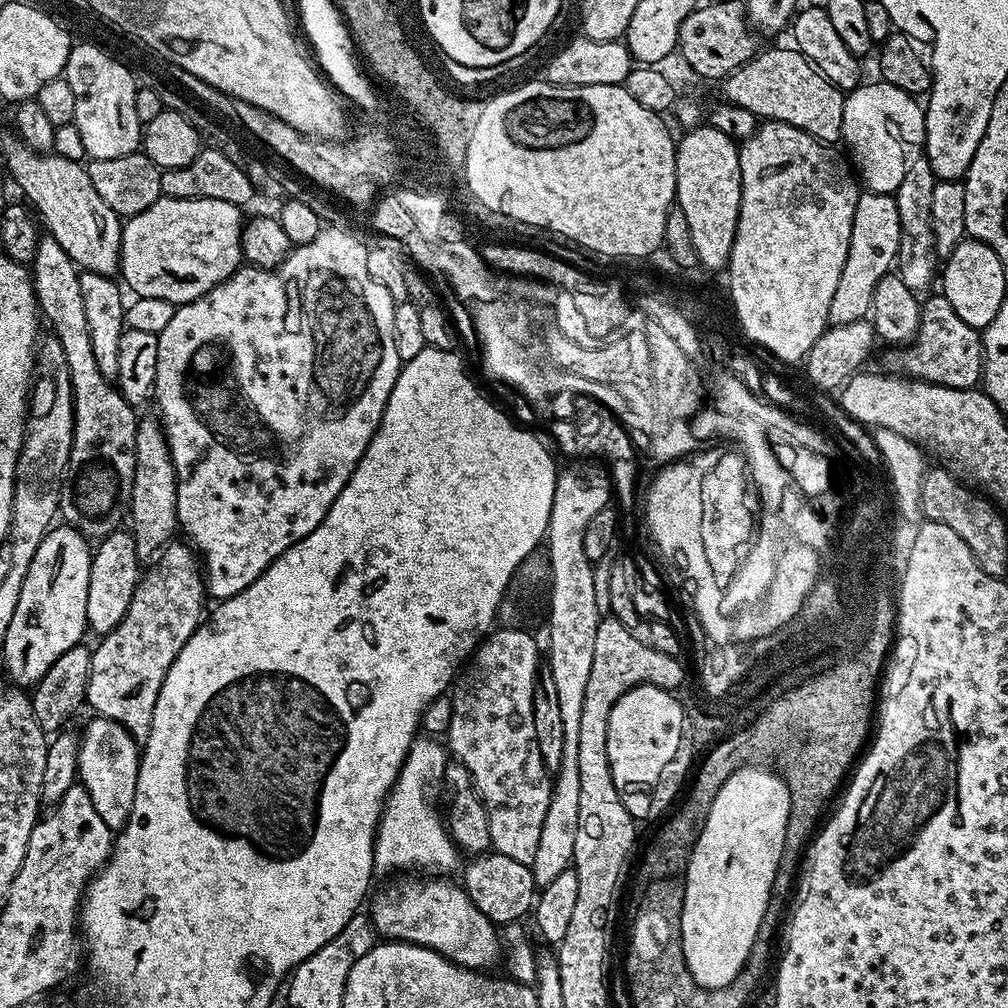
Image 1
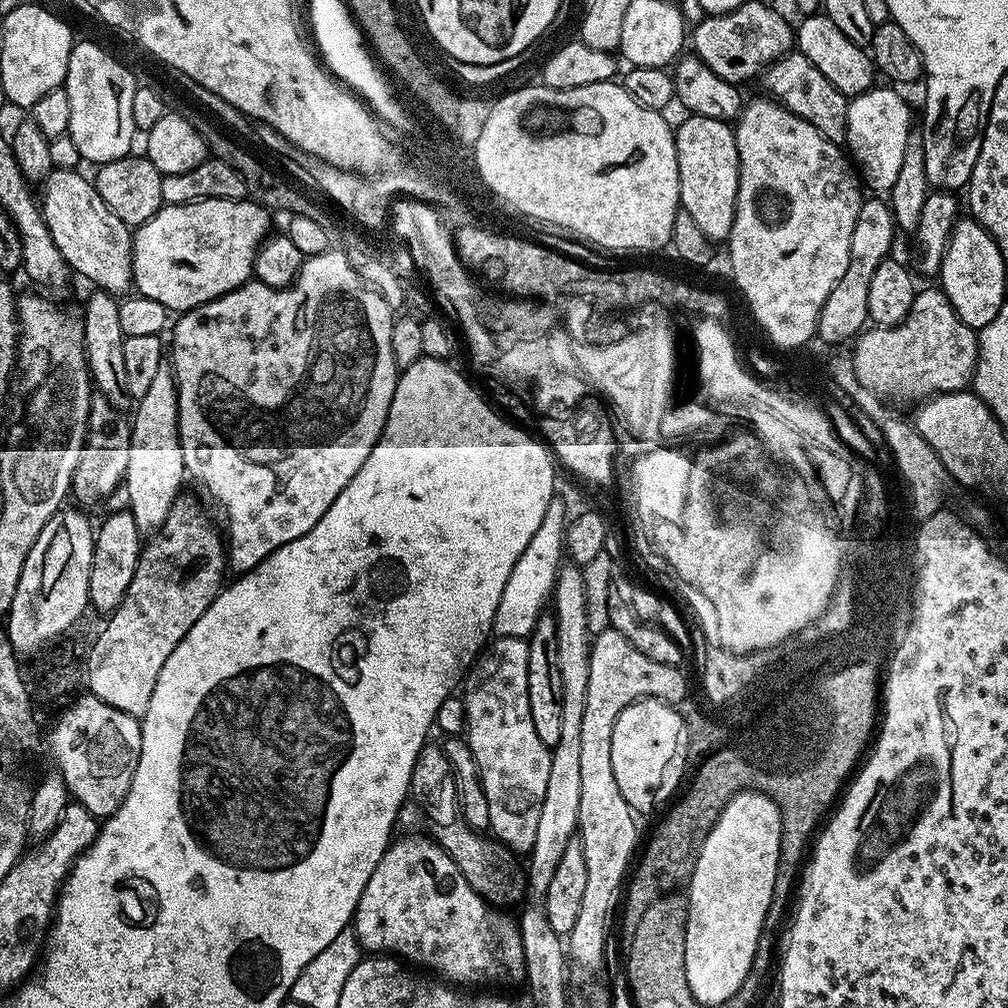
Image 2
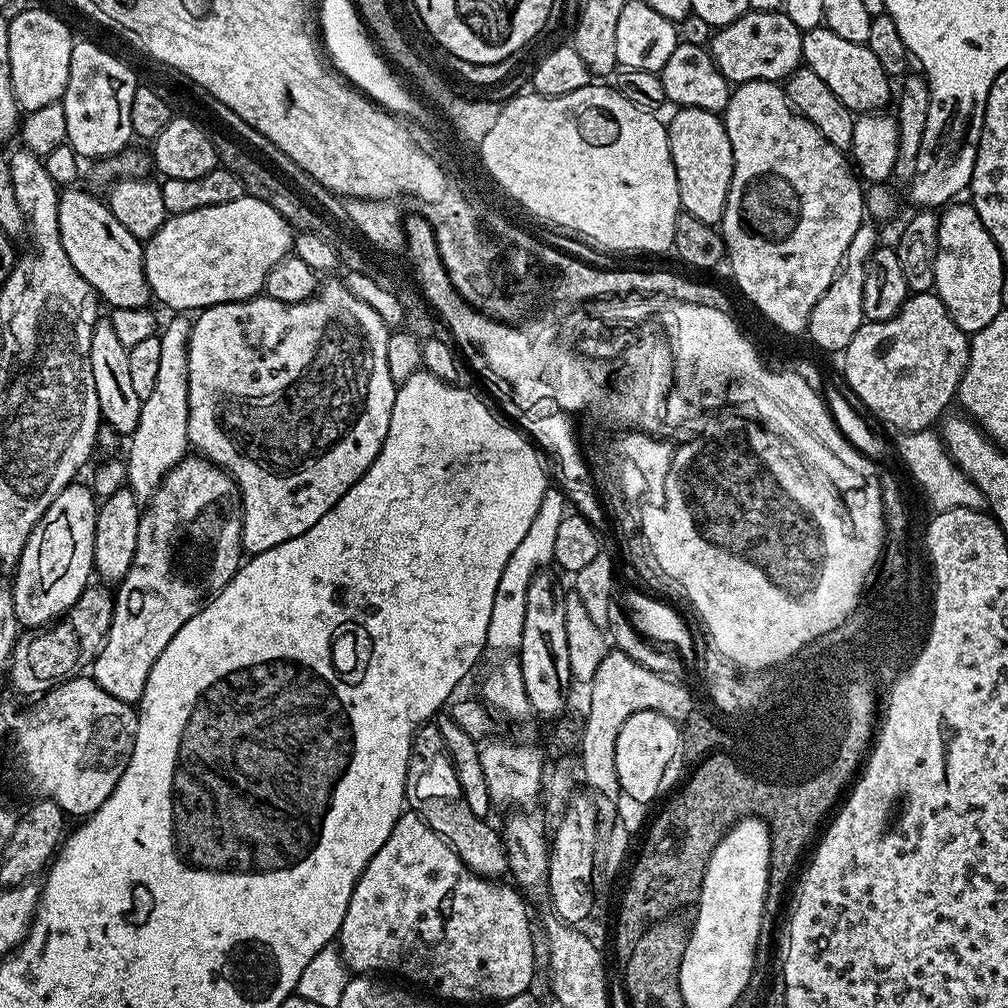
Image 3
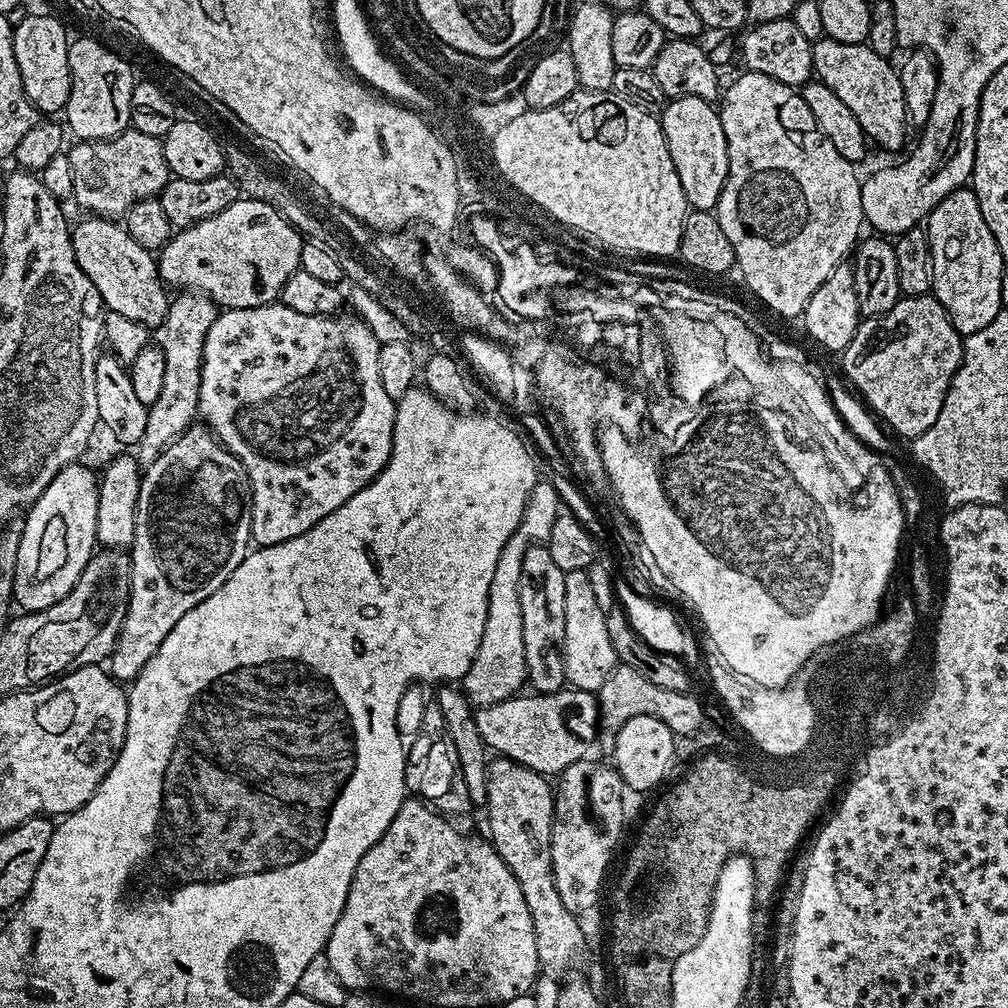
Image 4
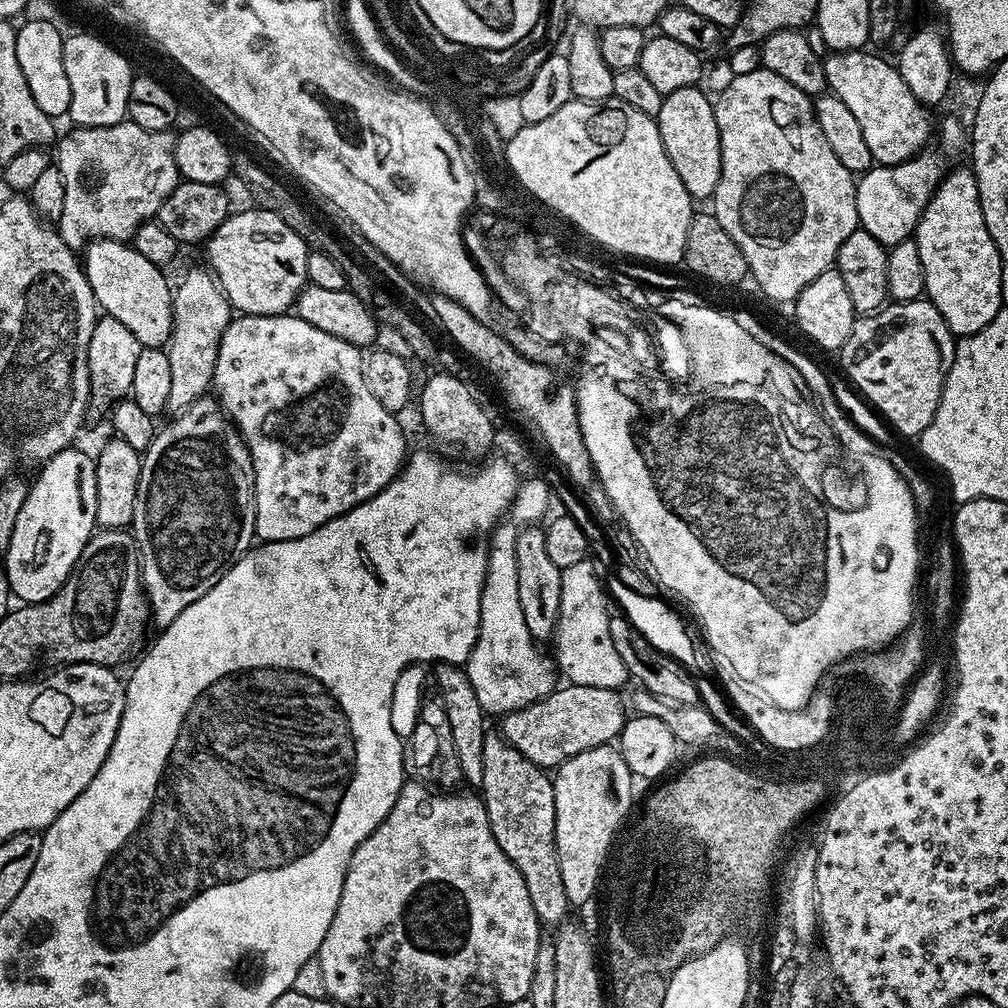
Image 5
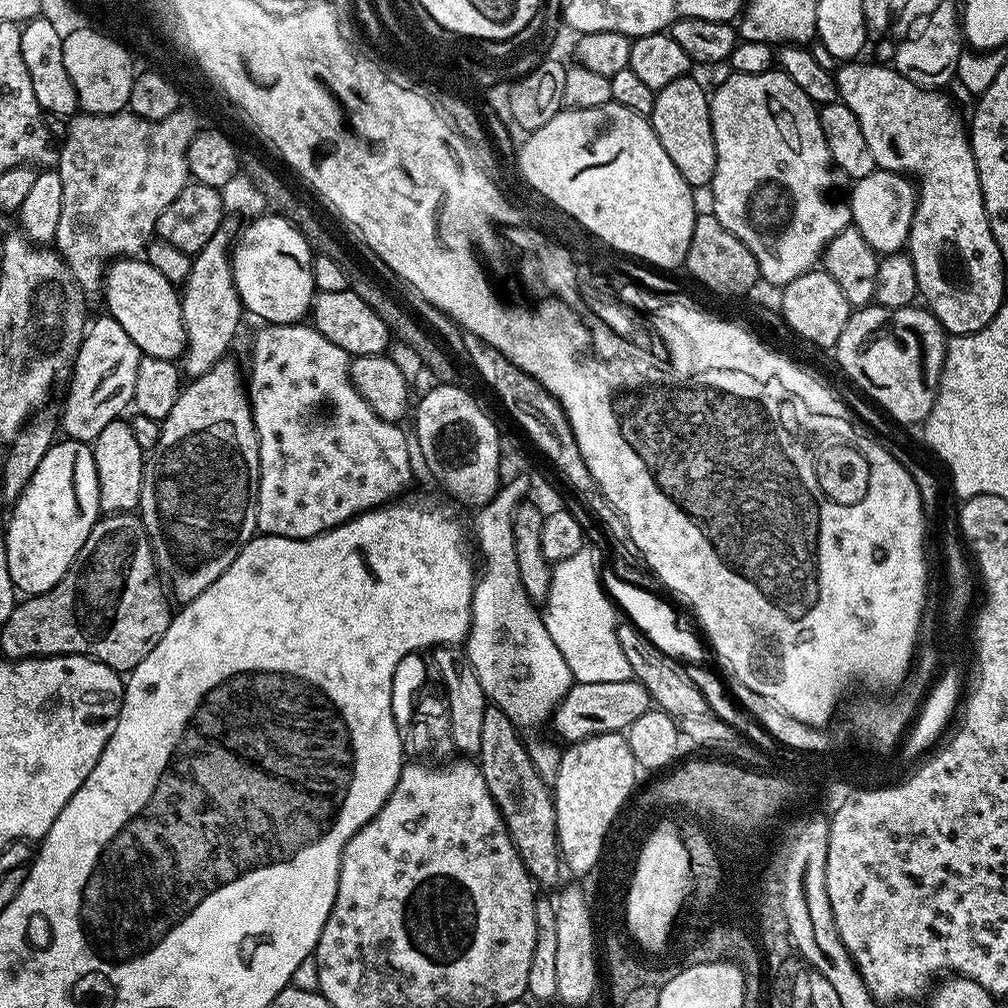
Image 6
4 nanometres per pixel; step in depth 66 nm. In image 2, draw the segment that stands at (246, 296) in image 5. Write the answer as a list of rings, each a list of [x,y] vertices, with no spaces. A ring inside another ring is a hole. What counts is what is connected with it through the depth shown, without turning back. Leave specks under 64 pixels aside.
[[[248,198],[164,204],[132,237],[135,291],[162,302],[169,313],[183,314],[242,287],[253,279],[256,251],[270,232],[268,217],[267,208]]]

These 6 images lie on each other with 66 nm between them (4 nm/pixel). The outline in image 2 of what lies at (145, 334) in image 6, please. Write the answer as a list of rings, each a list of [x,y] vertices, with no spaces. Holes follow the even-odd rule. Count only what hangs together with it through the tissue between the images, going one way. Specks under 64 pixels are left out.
[[[57,168],[42,182],[44,188],[44,200],[42,196],[42,211],[44,221],[50,230],[50,238],[54,238],[54,246],[62,254],[62,258],[68,263],[73,273],[81,272],[90,283],[99,291],[111,294],[124,294],[133,287],[132,282],[132,237],[129,225],[123,224],[102,202],[102,194],[98,194],[95,183],[83,176],[83,171],[70,168]]]

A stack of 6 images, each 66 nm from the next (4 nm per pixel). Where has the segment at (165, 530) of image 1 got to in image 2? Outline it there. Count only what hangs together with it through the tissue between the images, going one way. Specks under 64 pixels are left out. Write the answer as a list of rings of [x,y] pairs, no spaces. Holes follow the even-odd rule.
[[[167,363],[158,366],[158,375],[146,389],[146,394],[135,405],[136,417],[131,417],[130,459],[126,462],[123,491],[128,491],[127,511],[131,512],[142,534],[158,531],[170,506],[181,493],[180,483],[185,483],[186,473],[182,462],[182,446],[178,434],[178,394],[176,378]]]

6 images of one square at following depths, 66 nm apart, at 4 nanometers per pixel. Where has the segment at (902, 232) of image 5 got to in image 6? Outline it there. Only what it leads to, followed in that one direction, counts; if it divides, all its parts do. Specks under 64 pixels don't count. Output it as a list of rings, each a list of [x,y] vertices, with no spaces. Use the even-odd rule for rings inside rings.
[[[877,170],[855,181],[851,187],[847,197],[848,207],[852,209],[852,224],[860,231],[862,238],[866,238],[878,254],[901,251],[908,243],[916,209],[917,185],[907,175]]]

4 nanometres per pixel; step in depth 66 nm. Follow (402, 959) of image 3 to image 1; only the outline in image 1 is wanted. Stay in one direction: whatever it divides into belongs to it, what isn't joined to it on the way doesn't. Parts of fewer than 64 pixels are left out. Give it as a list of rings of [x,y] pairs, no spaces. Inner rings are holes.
[[[448,878],[424,879],[428,880],[400,880],[371,897],[375,931],[388,942],[426,946],[464,968],[491,969],[488,967],[502,956],[497,925],[474,906],[459,883],[451,884]]]

